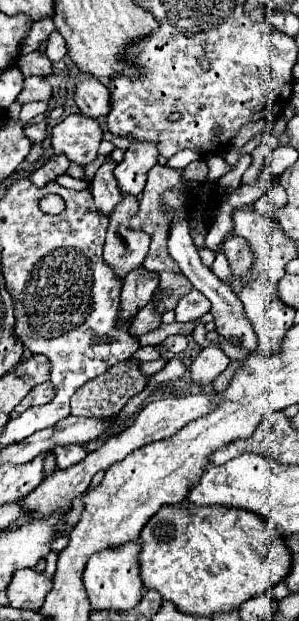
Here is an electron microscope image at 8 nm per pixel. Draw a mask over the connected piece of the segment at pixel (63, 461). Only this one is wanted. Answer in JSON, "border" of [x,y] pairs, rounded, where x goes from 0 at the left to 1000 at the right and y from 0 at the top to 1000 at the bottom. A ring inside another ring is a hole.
{"border":[[[241,713],[234,720],[181,720],[174,729],[187,733],[187,749],[201,755],[221,755],[221,752],[241,752],[241,749],[268,746],[288,736],[294,726],[268,713]]]}

